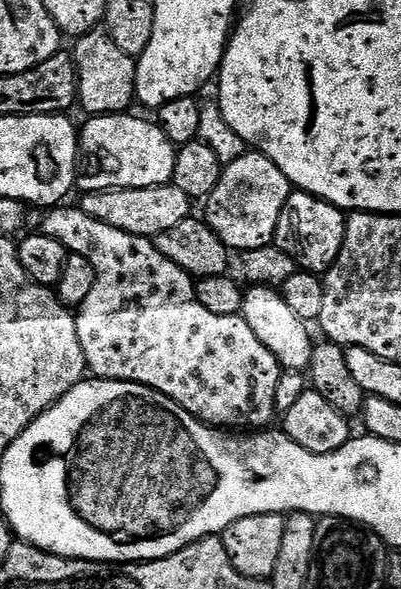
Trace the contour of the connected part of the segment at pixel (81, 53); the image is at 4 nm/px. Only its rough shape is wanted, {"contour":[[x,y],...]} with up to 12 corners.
{"contour":[[103,29],[76,36],[77,103],[86,116],[135,103],[137,61]]}

